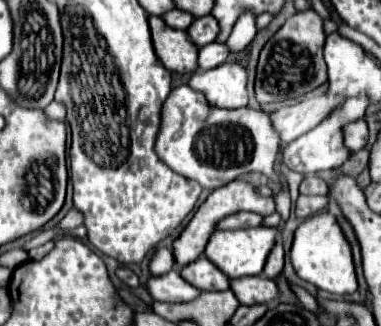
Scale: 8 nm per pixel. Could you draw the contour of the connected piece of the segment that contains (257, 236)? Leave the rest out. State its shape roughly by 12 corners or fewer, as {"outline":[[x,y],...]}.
{"outline":[[271,227],[217,231],[205,257],[229,279],[259,275]]}

